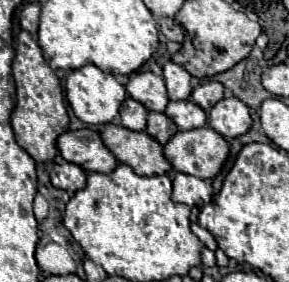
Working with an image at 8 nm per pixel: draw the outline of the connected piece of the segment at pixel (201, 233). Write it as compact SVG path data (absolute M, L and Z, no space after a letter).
M193 223L193 225L191 225L191 231L205 243L205 247L209 247L211 251L217 249L217 241L215 241L215 237L213 237L205 227L201 227L199 223Z

